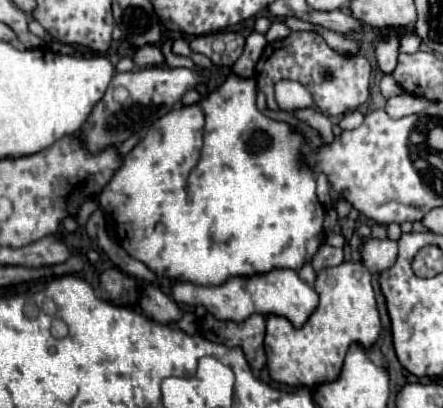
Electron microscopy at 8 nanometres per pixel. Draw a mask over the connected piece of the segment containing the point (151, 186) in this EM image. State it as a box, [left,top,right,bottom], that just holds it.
[100,73,326,285]

